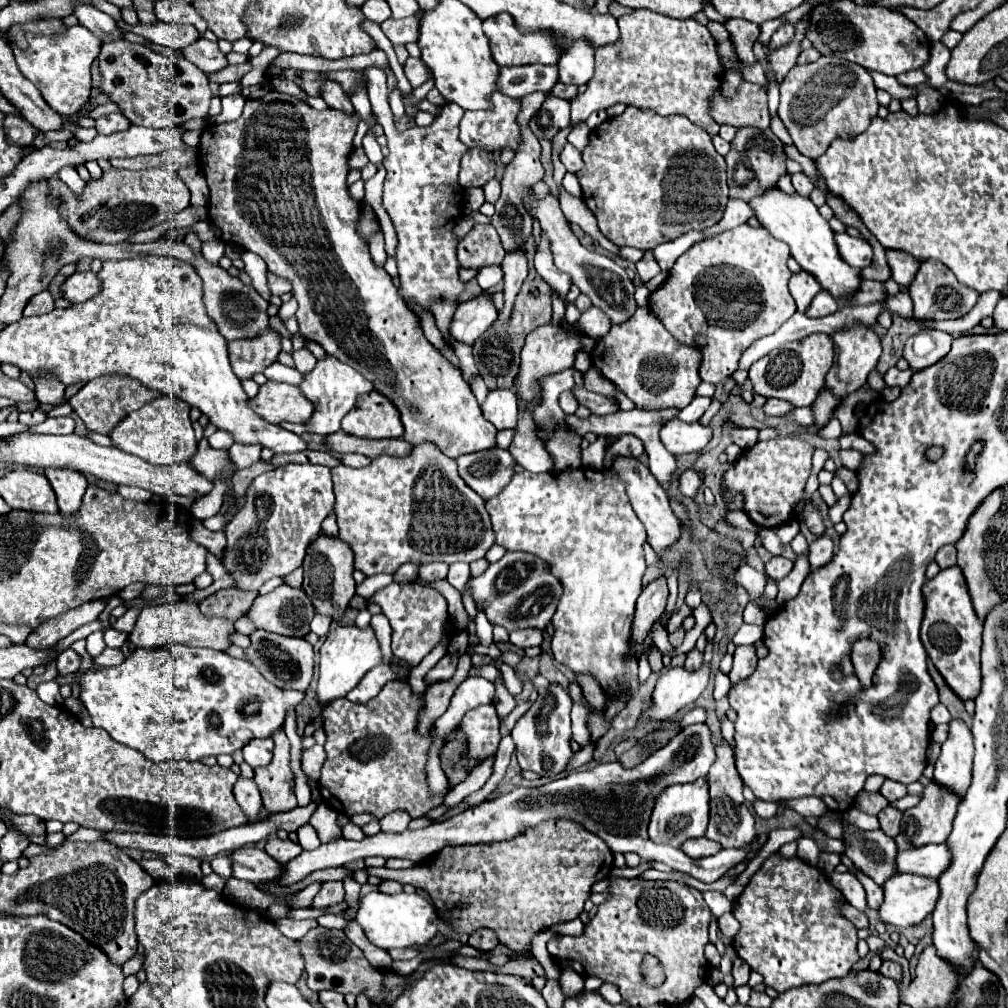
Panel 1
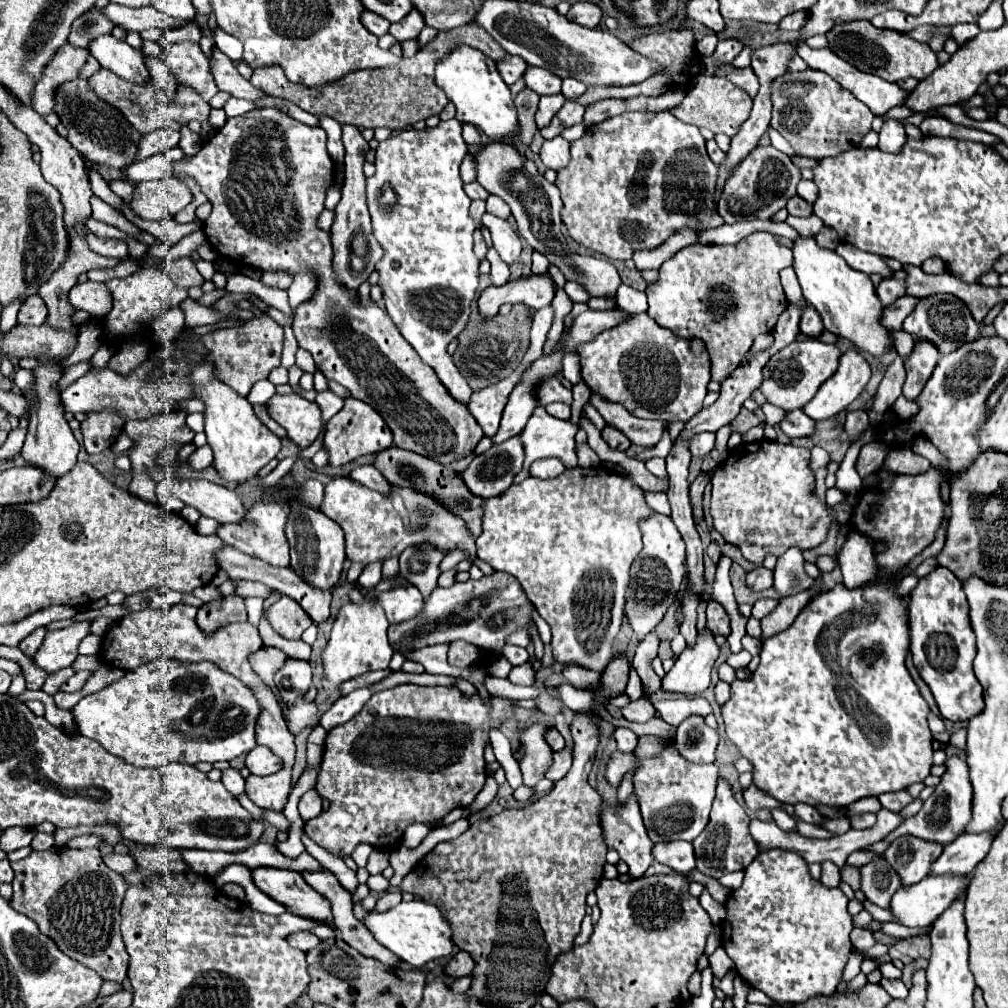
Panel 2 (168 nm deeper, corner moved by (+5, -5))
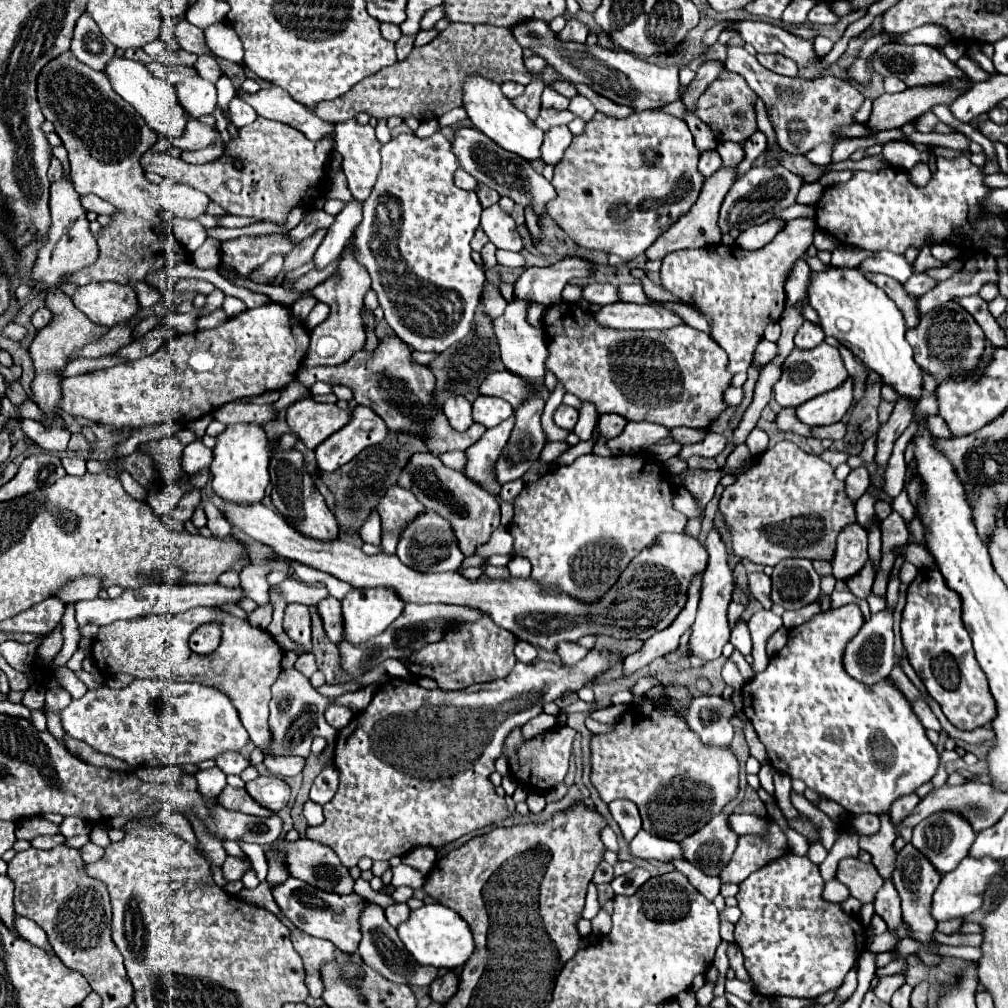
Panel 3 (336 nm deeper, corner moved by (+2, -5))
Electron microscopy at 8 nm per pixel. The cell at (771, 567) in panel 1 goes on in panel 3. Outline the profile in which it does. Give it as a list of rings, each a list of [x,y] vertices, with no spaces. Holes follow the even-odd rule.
[[[748,573],[748,589],[752,597],[756,597],[764,609],[772,607],[770,599],[770,577],[766,573]]]

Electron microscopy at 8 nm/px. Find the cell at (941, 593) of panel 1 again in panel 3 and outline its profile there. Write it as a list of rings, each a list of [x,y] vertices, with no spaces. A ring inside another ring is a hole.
[[[936,567],[920,569],[908,587],[906,607],[902,613],[902,643],[910,665],[922,679],[926,691],[940,703],[946,719],[964,731],[986,727],[996,715],[996,703],[990,697],[988,681],[980,671],[970,635],[962,627],[962,611],[958,595],[946,587]]]

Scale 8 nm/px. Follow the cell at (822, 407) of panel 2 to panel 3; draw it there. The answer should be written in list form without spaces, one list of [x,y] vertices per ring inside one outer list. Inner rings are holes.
[[[846,379],[836,391],[828,391],[826,395],[818,395],[818,399],[810,399],[810,403],[802,403],[802,407],[796,409],[798,419],[810,427],[840,421],[852,405],[852,387],[852,379]]]

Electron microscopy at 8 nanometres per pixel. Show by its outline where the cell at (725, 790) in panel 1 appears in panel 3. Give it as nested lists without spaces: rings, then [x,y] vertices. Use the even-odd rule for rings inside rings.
[[[718,813],[700,831],[680,843],[684,857],[706,875],[720,875],[738,845],[738,835],[734,835],[726,823],[728,817],[728,813]]]

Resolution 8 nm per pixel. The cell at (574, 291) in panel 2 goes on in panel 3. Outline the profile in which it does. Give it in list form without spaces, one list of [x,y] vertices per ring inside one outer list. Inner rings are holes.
[[[590,283],[582,287],[582,297],[592,305],[608,305],[608,303],[618,301],[616,291],[618,287],[608,285],[608,283]]]

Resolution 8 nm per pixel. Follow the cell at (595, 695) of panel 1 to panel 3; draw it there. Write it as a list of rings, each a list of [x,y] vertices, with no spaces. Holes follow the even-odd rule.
[[[564,641],[564,643],[558,643],[558,647],[556,647],[556,653],[558,653],[558,657],[562,659],[562,663],[574,665],[574,663],[578,663],[578,661],[582,661],[582,659],[586,657],[588,649],[580,647],[580,645],[572,643],[572,641]]]

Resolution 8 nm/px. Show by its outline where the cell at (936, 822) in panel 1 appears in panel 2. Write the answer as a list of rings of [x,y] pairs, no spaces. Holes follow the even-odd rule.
[[[905,835],[895,839],[883,857],[901,877],[901,885],[909,887],[931,875],[931,863],[941,855],[941,851],[943,847],[939,843],[927,843]]]

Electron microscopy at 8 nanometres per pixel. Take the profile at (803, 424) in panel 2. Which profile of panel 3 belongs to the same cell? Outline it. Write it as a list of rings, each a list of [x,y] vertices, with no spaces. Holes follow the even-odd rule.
[[[834,423],[834,425],[830,425],[830,427],[810,427],[810,431],[812,431],[812,435],[816,437],[816,439],[842,439],[844,437],[844,433],[846,433],[846,425],[844,423]]]

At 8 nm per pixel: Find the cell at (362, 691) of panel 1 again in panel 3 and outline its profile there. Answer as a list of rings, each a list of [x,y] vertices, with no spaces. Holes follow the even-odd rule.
[[[330,705],[326,709],[326,721],[334,727],[334,729],[342,729],[346,727],[346,723],[350,723],[350,719],[354,717],[354,713],[348,709],[348,707],[342,707],[342,705]]]

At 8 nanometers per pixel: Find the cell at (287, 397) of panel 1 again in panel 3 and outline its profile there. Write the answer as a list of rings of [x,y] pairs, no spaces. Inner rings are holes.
[[[300,399],[286,409],[288,427],[308,447],[316,449],[324,439],[344,427],[350,419],[350,409],[316,403],[314,399]]]

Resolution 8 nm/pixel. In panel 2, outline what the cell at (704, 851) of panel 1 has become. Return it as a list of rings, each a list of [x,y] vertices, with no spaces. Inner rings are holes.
[[[655,843],[651,855],[653,859],[657,859],[657,863],[671,867],[685,877],[695,869],[695,853],[691,843]]]

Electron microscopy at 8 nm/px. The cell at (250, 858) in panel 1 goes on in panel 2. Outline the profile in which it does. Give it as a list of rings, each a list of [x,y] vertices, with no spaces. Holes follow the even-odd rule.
[[[259,867],[253,869],[253,881],[263,893],[267,893],[273,901],[281,903],[289,913],[335,927],[331,903],[315,889],[311,889],[301,877],[301,873]]]

